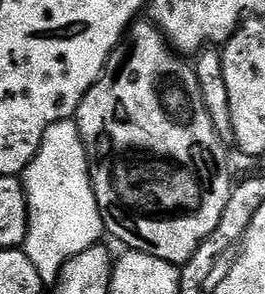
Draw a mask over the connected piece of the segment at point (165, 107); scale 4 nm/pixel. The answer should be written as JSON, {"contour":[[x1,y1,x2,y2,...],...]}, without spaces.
{"contour":[[136,20,107,57,103,75,87,89,77,121,84,139,100,134,107,141,91,172,104,231,124,242,127,250,140,250,182,267,221,222,233,187,227,171,228,147,218,138,206,110,194,65,176,53,154,22]]}

